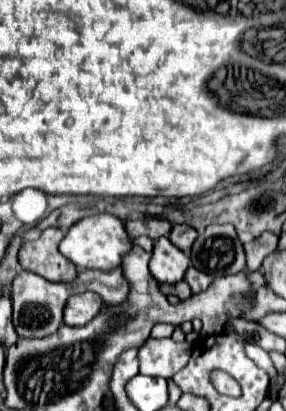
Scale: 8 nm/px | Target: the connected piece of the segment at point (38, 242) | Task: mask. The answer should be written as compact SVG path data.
M48 227L40 233L38 239L26 241L20 247L18 259L24 271L32 271L48 281L74 281L78 275L76 265L68 261L60 251L58 245L64 239L64 231L58 227Z

